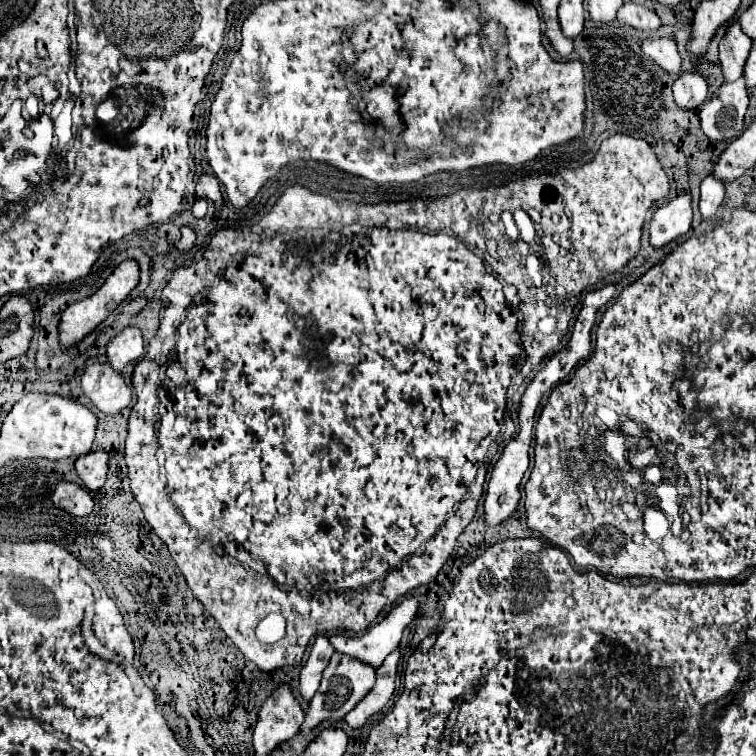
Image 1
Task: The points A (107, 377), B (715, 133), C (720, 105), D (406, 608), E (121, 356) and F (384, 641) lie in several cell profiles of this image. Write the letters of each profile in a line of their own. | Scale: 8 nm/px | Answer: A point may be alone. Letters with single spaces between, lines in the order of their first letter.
A
B C
D F
E

